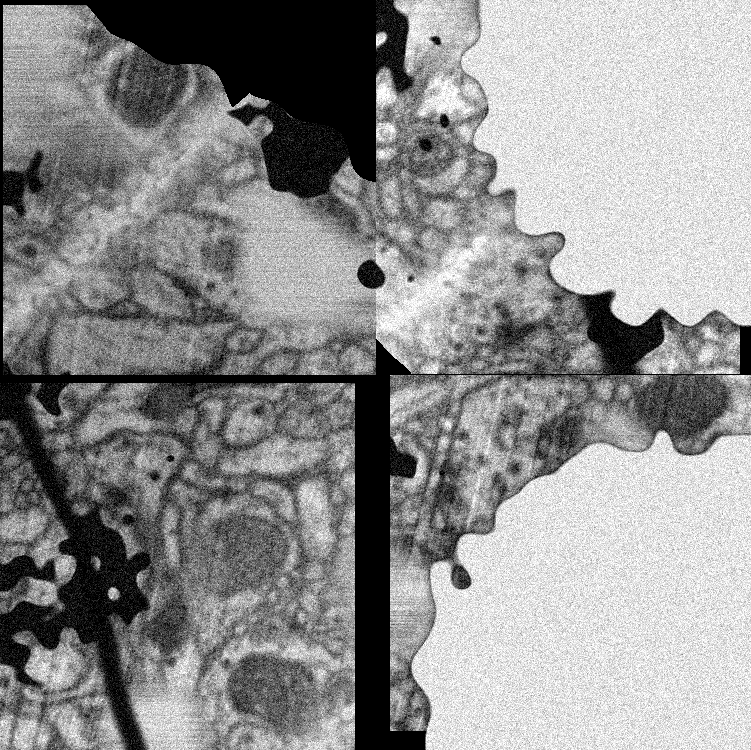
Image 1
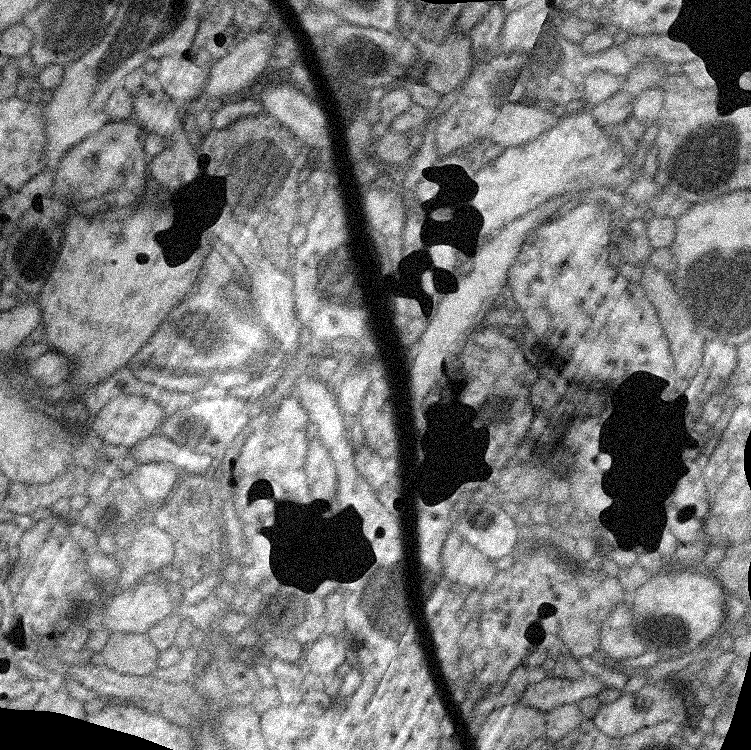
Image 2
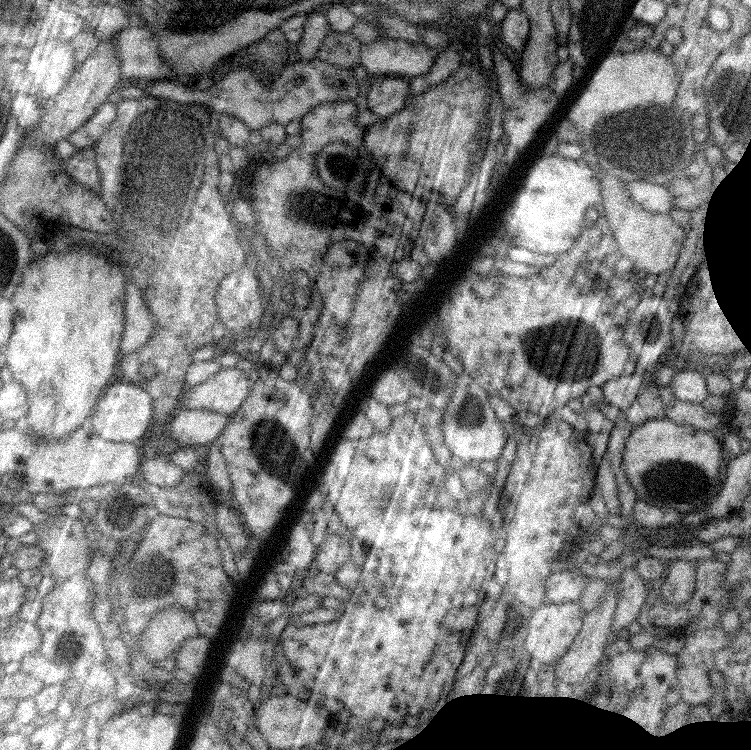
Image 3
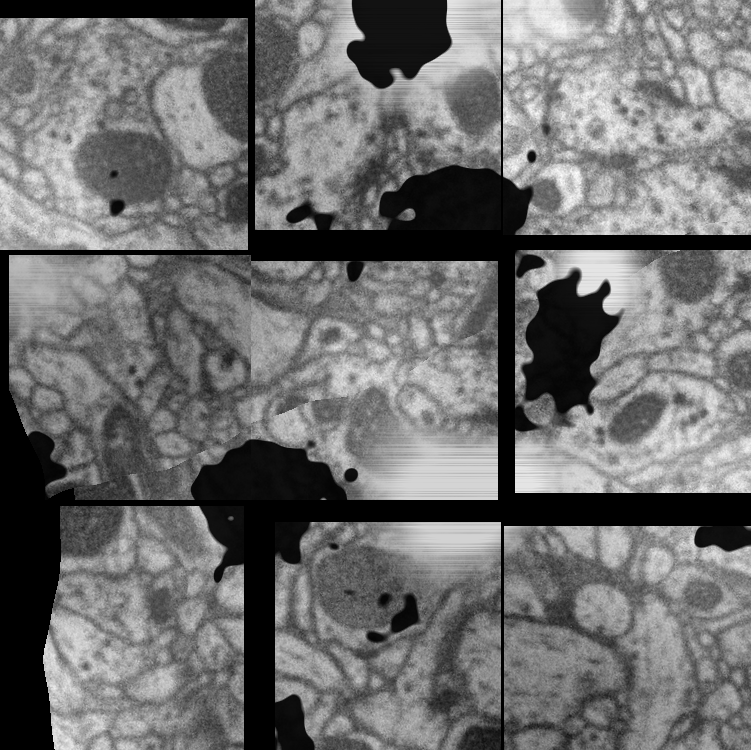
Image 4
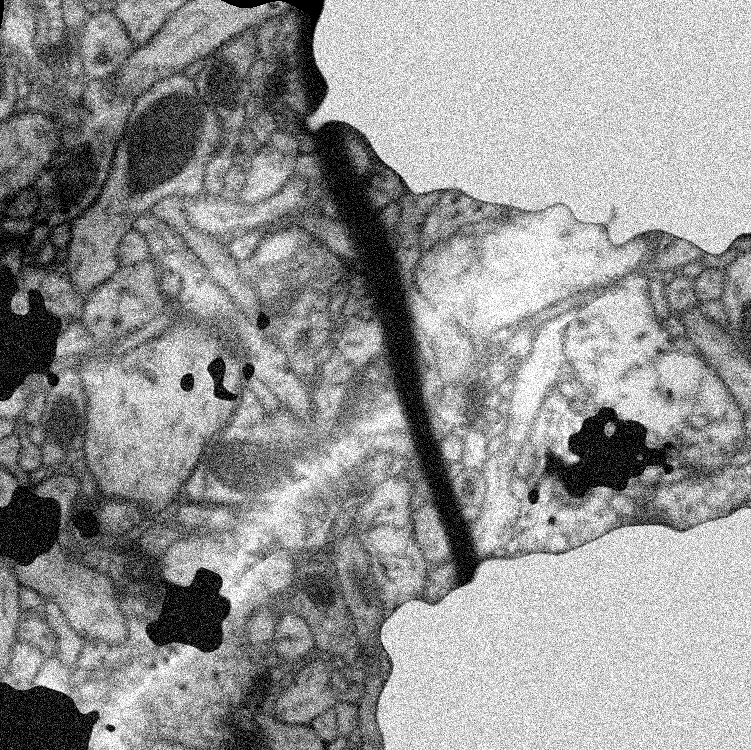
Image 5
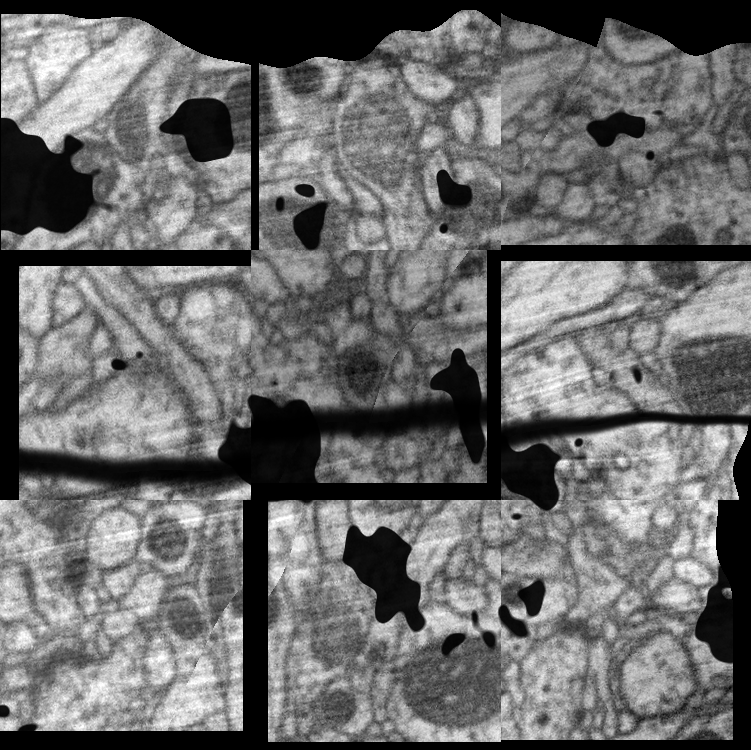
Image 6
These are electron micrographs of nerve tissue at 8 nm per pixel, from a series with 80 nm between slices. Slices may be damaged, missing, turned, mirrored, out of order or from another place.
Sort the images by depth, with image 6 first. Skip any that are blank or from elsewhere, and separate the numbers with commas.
6, 5, 2, 1, 4, 3

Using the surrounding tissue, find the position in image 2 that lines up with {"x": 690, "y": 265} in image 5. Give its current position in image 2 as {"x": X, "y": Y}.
{"x": 651, "y": 210}

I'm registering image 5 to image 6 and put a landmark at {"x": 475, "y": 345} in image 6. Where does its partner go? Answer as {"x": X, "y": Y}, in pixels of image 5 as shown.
{"x": 511, "y": 334}

